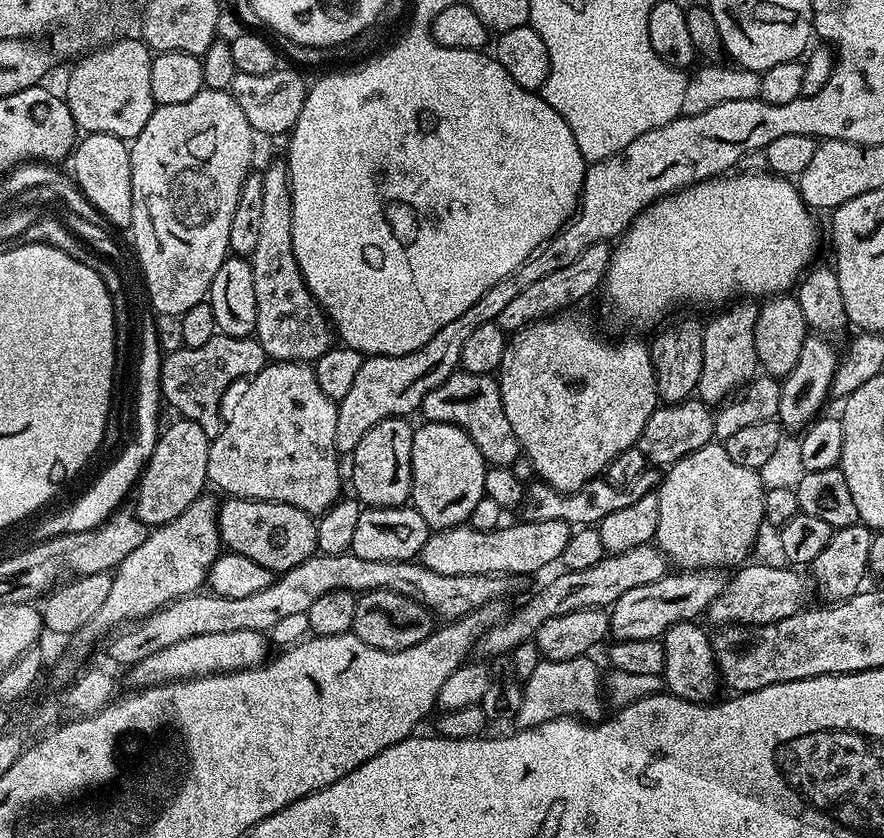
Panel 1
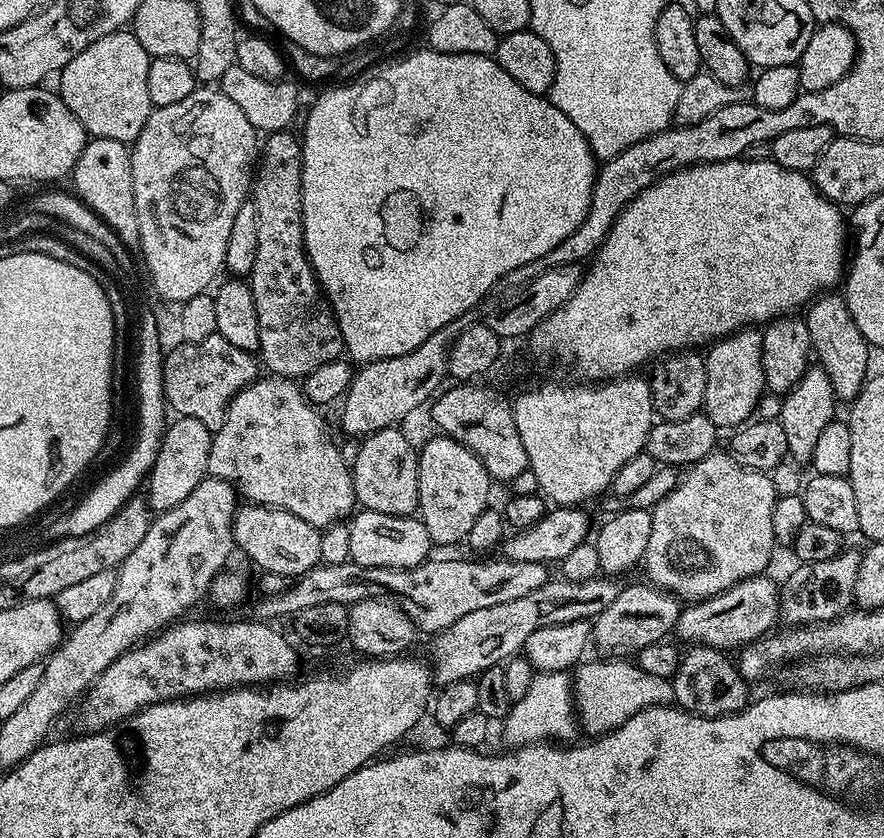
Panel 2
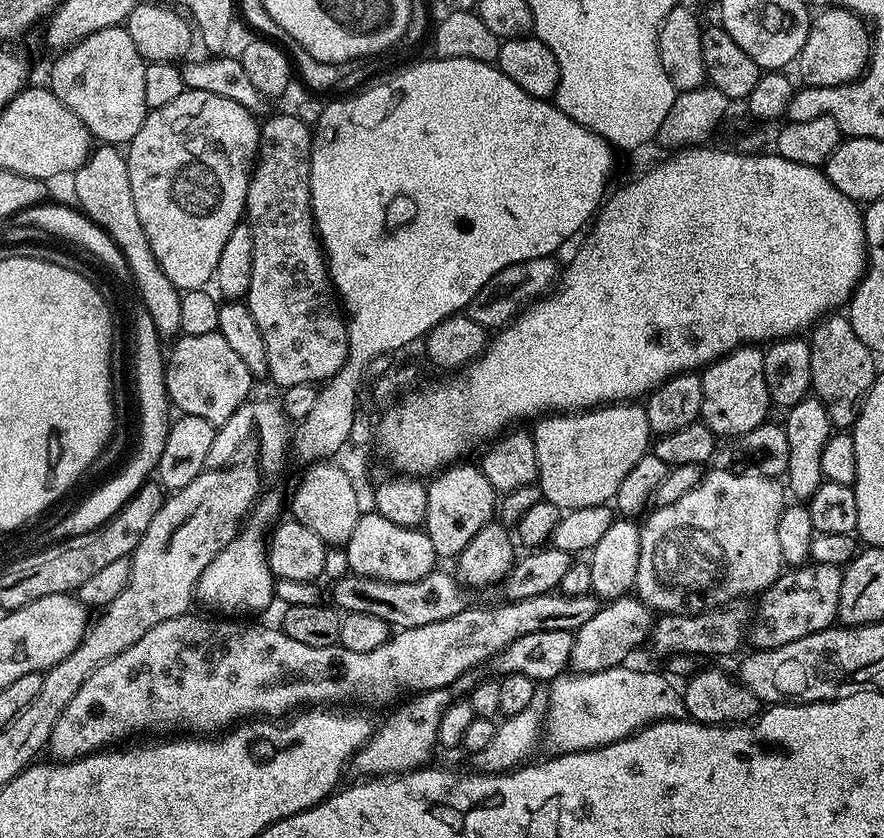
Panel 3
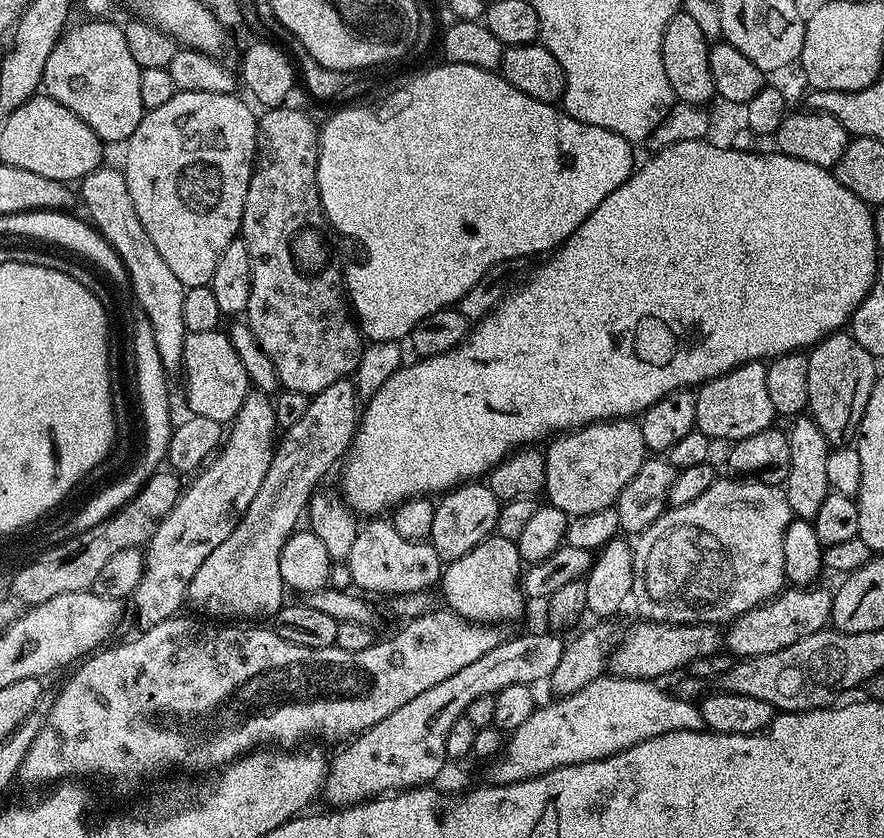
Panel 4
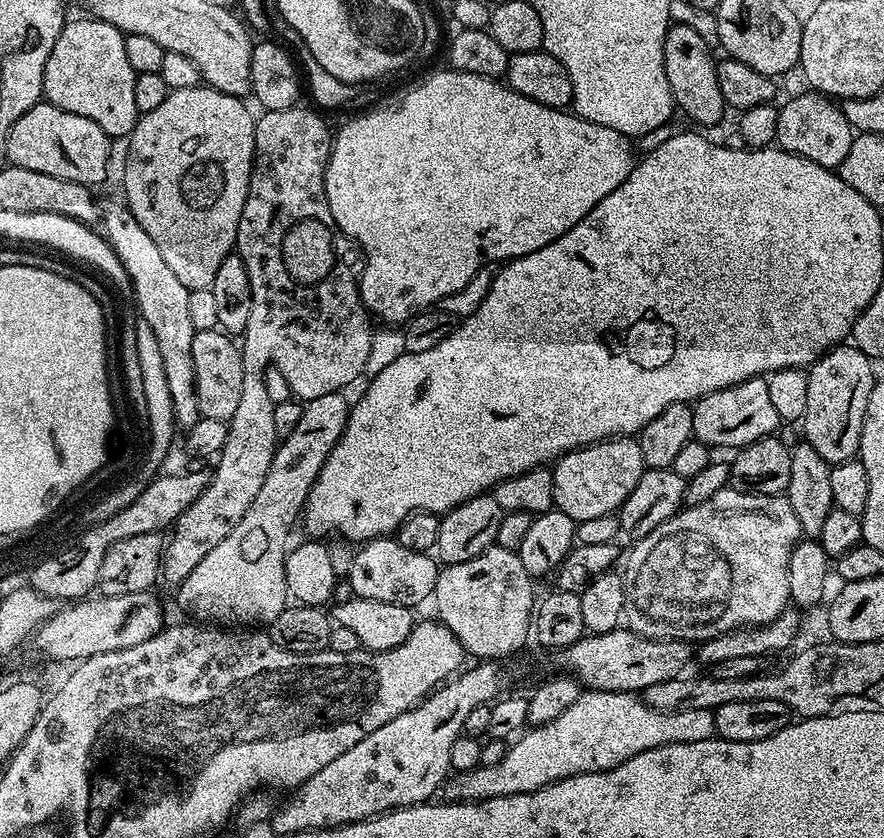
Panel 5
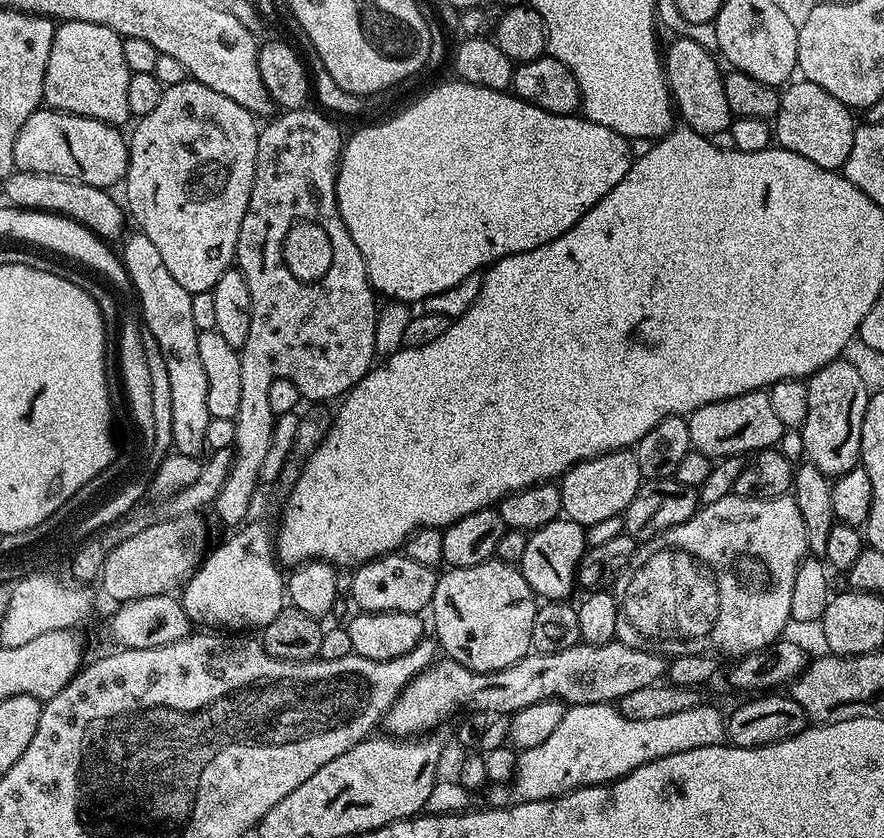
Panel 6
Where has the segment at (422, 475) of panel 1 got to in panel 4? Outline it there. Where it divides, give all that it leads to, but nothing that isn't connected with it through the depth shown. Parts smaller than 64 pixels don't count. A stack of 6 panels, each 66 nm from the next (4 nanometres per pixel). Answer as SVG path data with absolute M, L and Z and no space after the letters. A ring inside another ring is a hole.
M465 482L441 495L435 501L434 526L430 542L438 550L438 558L449 562L468 555L488 536L497 531L502 501L489 490L484 482Z

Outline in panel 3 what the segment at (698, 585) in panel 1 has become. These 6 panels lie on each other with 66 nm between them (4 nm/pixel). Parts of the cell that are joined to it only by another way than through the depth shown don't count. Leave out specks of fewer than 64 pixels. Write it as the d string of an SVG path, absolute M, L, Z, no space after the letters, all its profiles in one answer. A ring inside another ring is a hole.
M635 595L619 596L617 600L607 601L580 628L575 629L572 637L572 659L570 668L573 673L597 672L607 668L619 668L624 660L640 643L649 639L654 623L654 613L648 605L643 604Z

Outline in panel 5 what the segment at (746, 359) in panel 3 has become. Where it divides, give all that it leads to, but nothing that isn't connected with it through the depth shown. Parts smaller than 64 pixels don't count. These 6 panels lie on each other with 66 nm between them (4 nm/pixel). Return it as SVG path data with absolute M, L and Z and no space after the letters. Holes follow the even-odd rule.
M755 376L746 382L714 390L695 401L691 409L694 418L693 437L713 450L742 449L750 442L758 442L764 436L773 435L777 431L776 427L781 427L782 424L774 406L770 403L768 381L763 376Z

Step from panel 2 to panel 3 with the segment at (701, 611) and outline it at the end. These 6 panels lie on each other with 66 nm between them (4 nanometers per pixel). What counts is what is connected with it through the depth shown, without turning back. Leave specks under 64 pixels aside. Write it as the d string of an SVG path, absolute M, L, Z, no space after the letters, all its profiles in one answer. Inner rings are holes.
M733 602L722 608L712 608L708 612L699 612L693 616L661 615L653 623L650 633L650 645L664 658L678 654L696 654L707 658L728 656L746 640L750 627L750 608L747 603Z

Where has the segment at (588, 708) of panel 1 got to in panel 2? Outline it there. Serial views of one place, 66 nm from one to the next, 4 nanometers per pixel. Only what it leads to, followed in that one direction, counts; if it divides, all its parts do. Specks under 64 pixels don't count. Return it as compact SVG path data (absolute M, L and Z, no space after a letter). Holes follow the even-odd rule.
M536 672L524 698L513 702L509 712L501 721L504 746L513 749L549 740L575 741L578 724L573 718L574 713L575 703L572 695L571 677L565 672Z

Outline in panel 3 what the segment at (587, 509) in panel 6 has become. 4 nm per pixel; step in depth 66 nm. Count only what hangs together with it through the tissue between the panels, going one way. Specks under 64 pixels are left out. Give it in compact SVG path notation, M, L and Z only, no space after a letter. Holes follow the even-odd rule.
M617 402L567 414L548 414L537 419L530 431L534 454L538 458L539 495L561 510L615 501L618 486L622 486L626 474L630 474L638 458L649 455L650 441L653 439L643 403L640 402Z

